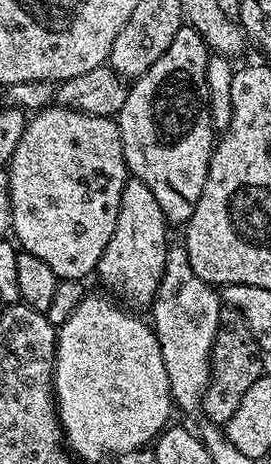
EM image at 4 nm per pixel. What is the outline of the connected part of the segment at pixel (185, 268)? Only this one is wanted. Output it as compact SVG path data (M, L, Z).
M173 245L166 256L164 275L150 307L150 325L156 331L158 348L162 348L162 364L166 364L172 401L188 414L200 410L208 380L212 377L212 345L221 324L221 309L221 295L194 276L183 245Z

